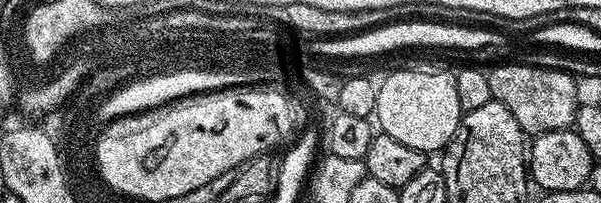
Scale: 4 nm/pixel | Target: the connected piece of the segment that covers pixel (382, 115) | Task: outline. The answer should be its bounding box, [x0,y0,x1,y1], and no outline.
[375,69,462,155]

